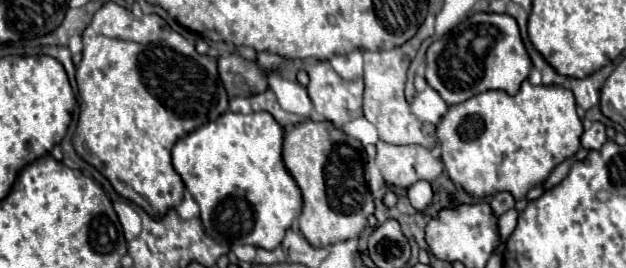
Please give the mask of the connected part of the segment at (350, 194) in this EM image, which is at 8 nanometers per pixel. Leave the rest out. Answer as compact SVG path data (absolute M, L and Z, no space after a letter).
M306 120L306 122L294 126L294 130L286 132L286 136L284 136L284 164L302 190L304 208L298 218L300 232L314 248L332 246L332 244L360 236L360 232L368 224L368 216L374 212L374 198L372 198L372 194L368 190L368 182L364 178L366 152L358 140L346 136L342 130L338 130L330 122Z

